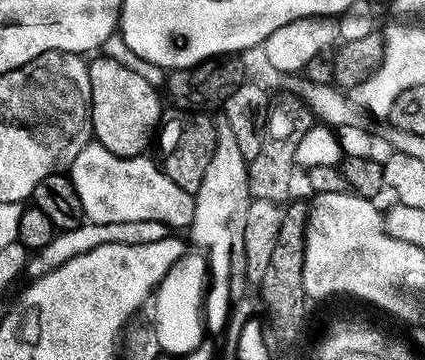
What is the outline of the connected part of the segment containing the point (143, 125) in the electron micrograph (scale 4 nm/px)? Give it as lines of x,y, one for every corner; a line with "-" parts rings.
92,58
87,64
89,69
89,85
91,86
91,129
93,132
94,142
101,144
105,149
109,149
109,153
113,153
117,157
137,157
138,155
144,154
148,149
147,146
152,146
153,140
157,135
157,128
164,118
165,110
163,111
164,100
161,98
159,100
159,95
155,92
155,87
142,75
139,71
134,71
131,67
126,67
119,59
95,59

